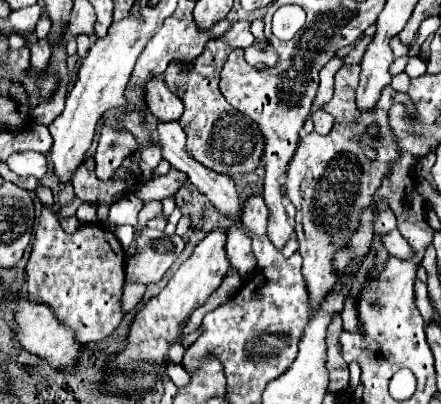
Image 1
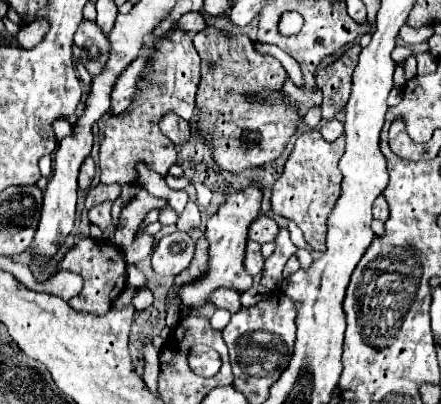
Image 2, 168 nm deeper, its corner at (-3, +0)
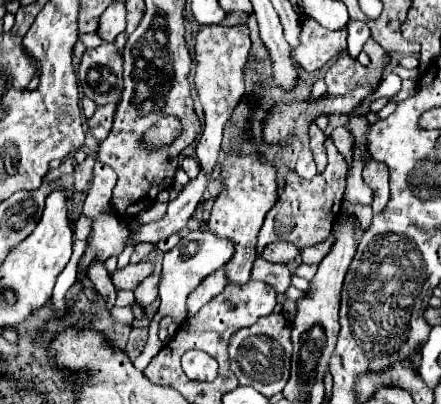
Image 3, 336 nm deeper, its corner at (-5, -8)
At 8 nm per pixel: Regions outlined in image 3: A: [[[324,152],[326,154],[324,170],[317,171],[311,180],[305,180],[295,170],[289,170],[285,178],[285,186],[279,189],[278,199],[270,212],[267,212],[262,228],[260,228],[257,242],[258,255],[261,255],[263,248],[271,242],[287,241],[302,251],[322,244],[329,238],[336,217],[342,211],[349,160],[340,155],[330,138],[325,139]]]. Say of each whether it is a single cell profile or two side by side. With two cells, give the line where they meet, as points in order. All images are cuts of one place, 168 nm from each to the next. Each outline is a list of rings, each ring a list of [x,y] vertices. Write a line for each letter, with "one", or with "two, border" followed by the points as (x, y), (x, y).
A: one

